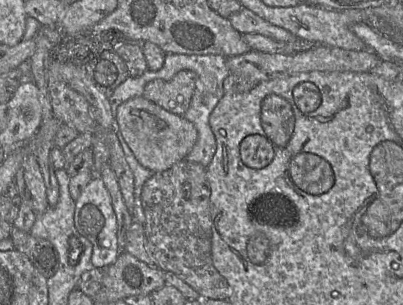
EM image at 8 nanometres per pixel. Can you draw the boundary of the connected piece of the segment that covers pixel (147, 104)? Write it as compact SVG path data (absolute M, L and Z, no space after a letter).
M143 96L134 97L120 104L116 110L115 120L137 161L155 173L185 159L198 139L198 132L190 121L168 112Z

